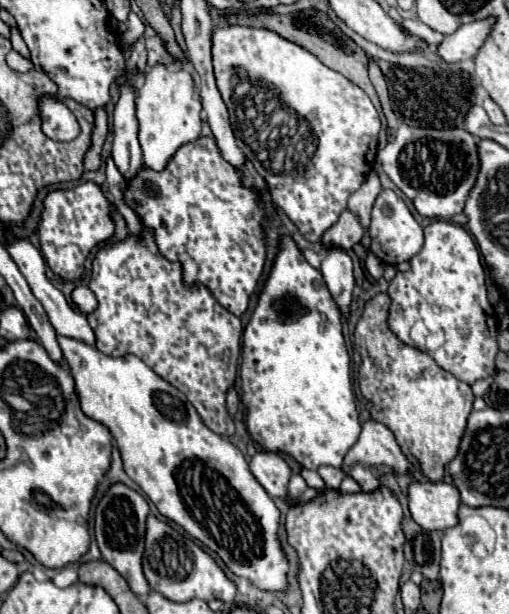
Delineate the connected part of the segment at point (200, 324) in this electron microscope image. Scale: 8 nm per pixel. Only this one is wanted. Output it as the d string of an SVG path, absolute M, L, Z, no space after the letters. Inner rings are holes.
M142 229L142 239L136 239L134 235L130 235L126 241L108 243L108 245L104 245L104 247L98 251L98 255L96 255L96 259L94 259L94 267L92 267L90 291L92 291L92 293L96 295L96 299L98 299L98 309L96 309L96 311L90 315L90 319L88 319L88 323L90 323L90 327L92 327L94 335L96 335L96 347L98 347L102 353L112 355L112 357L120 357L120 355L132 353L132 355L136 355L138 359L142 359L152 371L156 371L162 379L166 379L168 383L172 383L176 389L180 389L180 391L188 397L188 401L196 407L200 419L204 421L204 425L206 425L208 429L212 429L214 433L218 433L218 435L222 435L222 437L230 437L230 435L234 433L234 423L232 423L232 417L230 417L228 411L226 411L226 391L228 391L228 387L234 385L236 371L238 371L240 337L242 337L242 323L240 323L240 319L238 319L236 315L232 315L230 311L226 311L226 309L212 297L212 293L210 293L206 287L196 285L196 287L192 287L192 289L186 289L184 283L182 283L180 265L178 265L178 263L168 263L168 261L158 253L158 249L156 249L156 245L154 245L154 239L152 239L152 231L148 231L148 229Z

